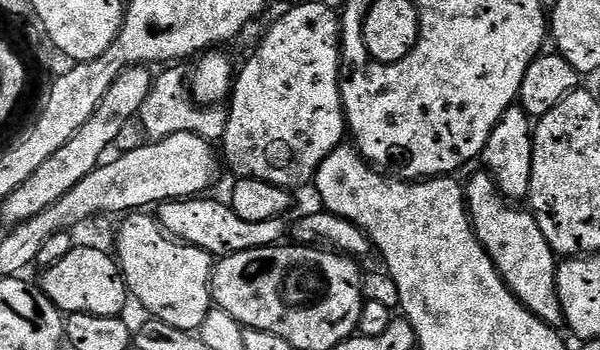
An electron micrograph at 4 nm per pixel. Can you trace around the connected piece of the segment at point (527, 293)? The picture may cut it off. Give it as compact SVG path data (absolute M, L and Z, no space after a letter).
M488 172L474 174L464 186L466 208L470 211L470 223L474 225L480 244L498 269L506 286L542 322L555 328L563 325L560 296L556 292L558 262L550 248L550 241L540 232L538 221L529 209L517 210L517 205L503 198Z

